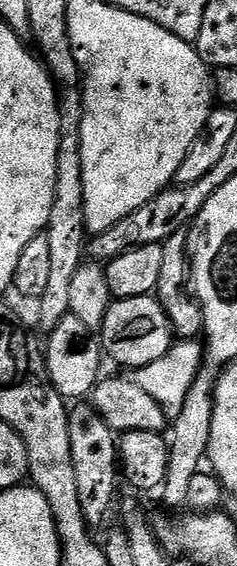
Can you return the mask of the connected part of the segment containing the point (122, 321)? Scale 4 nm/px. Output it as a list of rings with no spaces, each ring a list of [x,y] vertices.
[[[157,297],[119,298],[110,303],[108,316],[104,316],[100,331],[100,345],[107,355],[110,354],[122,366],[137,368],[160,360],[174,345],[176,335],[166,319],[166,313]]]

